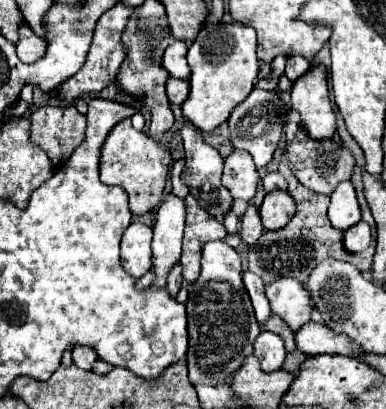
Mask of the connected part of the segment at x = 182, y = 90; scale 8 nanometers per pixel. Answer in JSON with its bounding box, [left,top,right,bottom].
[167,78,189,106]

